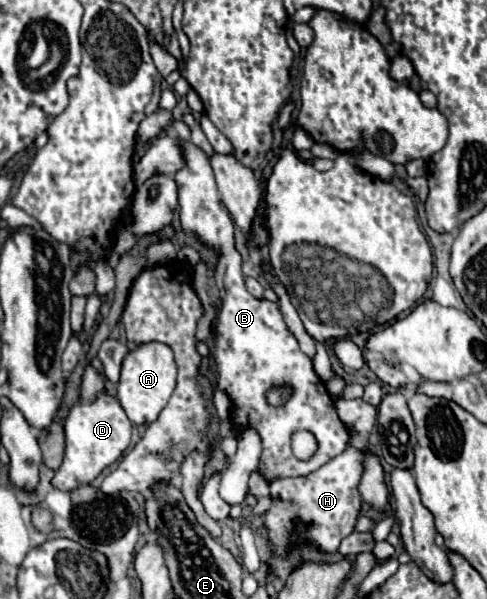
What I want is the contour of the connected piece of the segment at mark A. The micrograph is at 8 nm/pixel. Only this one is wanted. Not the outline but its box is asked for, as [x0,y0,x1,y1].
[117,342,177,424]

